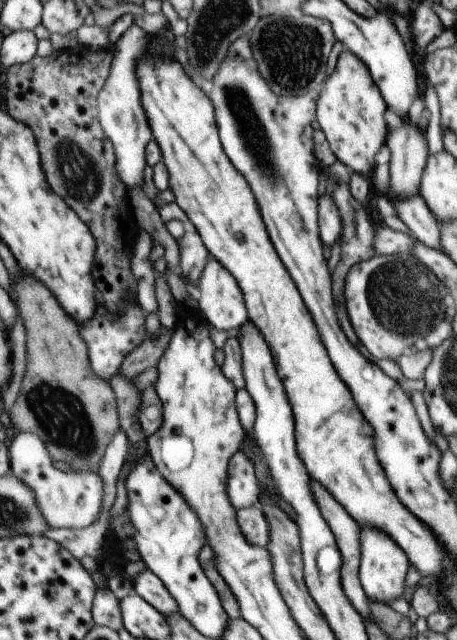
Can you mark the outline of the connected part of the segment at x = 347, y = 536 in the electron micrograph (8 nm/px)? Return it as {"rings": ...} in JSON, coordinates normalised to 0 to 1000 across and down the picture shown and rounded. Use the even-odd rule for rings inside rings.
{"rings":[[[681,750],[678,756],[681,769],[689,769],[689,788],[698,788],[698,800],[707,800],[707,806],[716,806],[716,819],[724,819],[724,831],[731,833],[733,847],[740,852],[740,861],[751,863],[751,925],[757,928],[759,938],[766,938],[766,942],[779,950],[779,955],[794,963],[796,975],[801,969],[807,967],[810,952],[807,952],[807,934],[796,925],[790,906],[786,906],[786,888],[790,888],[790,822],[775,813],[761,800],[755,800],[733,781],[729,775],[694,753]],[[759,919],[759,922],[755,922]]]}

